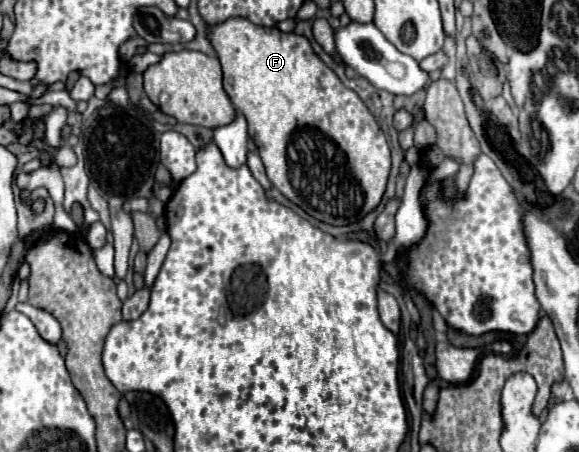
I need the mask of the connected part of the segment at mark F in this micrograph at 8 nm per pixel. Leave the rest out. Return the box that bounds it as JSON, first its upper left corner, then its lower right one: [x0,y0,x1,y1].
[206,17,390,225]

